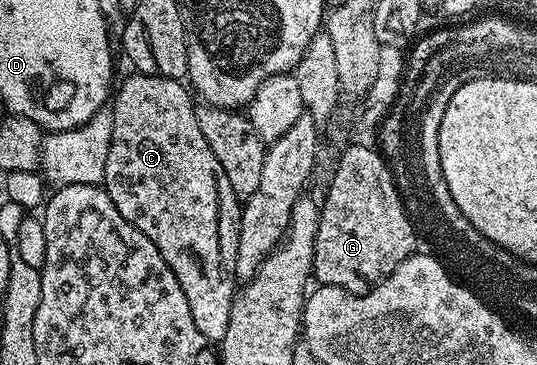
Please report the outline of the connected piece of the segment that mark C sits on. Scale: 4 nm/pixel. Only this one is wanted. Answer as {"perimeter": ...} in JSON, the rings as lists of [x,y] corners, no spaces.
{"perimeter":[[[131,72],[131,75],[120,86],[118,83],[113,94],[113,101],[109,106],[113,118],[112,142],[109,144],[108,160],[105,163],[105,174],[101,185],[113,200],[117,212],[121,212],[121,216],[125,216],[125,220],[129,220],[129,224],[133,224],[145,236],[149,236],[149,240],[153,240],[153,244],[161,252],[165,264],[169,264],[173,276],[177,276],[177,280],[181,284],[181,292],[185,292],[185,300],[189,300],[189,312],[193,312],[193,324],[197,324],[197,332],[201,332],[201,336],[205,336],[208,342],[219,344],[222,343],[225,332],[229,329],[229,312],[233,308],[233,300],[237,293],[237,290],[229,290],[229,286],[221,286],[219,282],[237,282],[237,280],[225,280],[225,276],[223,276],[225,264],[223,264],[223,256],[221,256],[219,180],[224,178],[225,172],[221,172],[221,168],[217,168],[217,156],[213,156],[213,148],[209,148],[205,136],[201,136],[201,124],[199,117],[195,115],[196,105],[197,102],[192,91],[180,79]]]}

